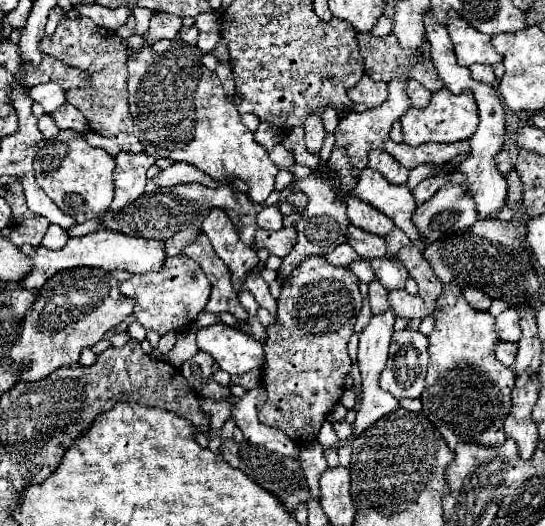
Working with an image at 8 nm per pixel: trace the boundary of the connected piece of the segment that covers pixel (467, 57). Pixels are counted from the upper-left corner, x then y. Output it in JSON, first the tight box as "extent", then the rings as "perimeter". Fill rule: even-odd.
{"extent":[447,17,501,67],"perimeter":[[[461,17],[449,19],[447,31],[449,31],[449,37],[453,41],[459,65],[465,65],[465,67],[469,67],[473,63],[493,65],[493,63],[501,61],[501,55],[495,51],[491,37],[475,31]]]}

